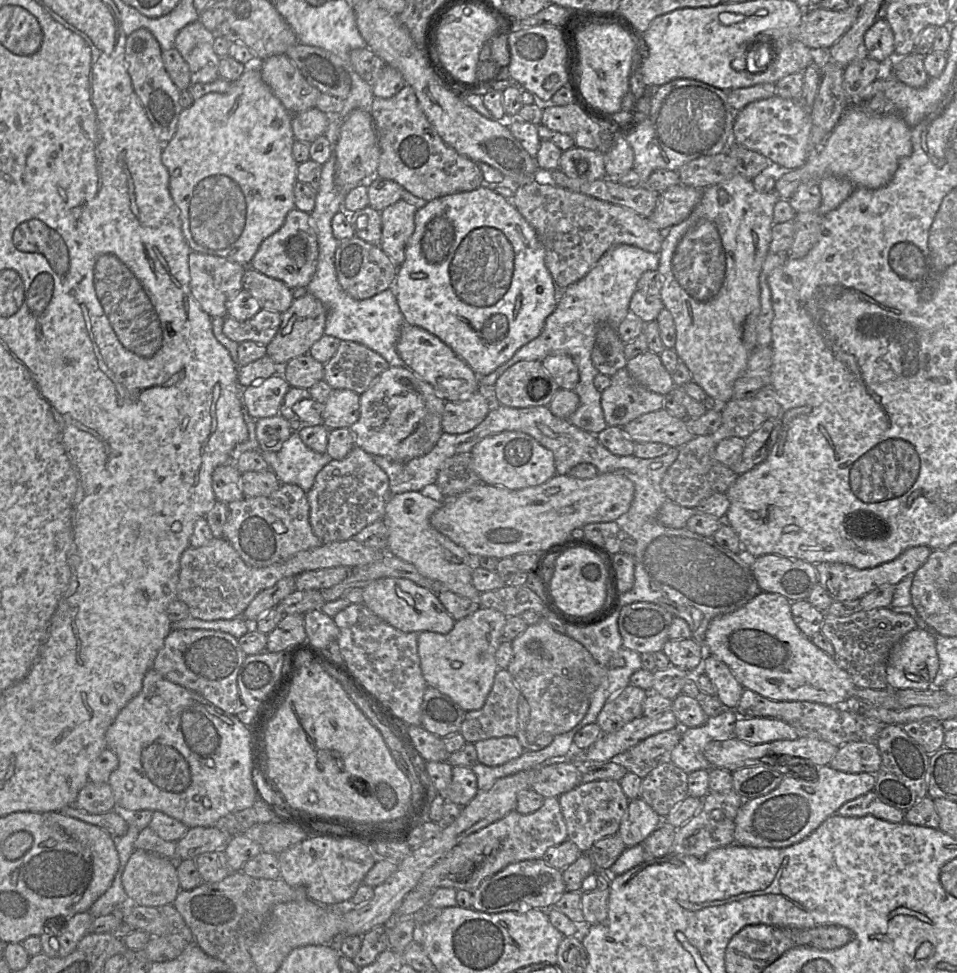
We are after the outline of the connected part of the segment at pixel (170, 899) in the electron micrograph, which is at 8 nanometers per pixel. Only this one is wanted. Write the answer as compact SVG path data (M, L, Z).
M135 849L122 874L122 884L131 903L141 906L160 907L173 904L180 888L175 861L153 852Z

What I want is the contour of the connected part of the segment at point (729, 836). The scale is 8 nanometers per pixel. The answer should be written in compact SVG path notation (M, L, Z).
M734 790L711 792L704 797L697 813L676 831L671 852L704 856L708 852L734 844L735 819L744 799Z

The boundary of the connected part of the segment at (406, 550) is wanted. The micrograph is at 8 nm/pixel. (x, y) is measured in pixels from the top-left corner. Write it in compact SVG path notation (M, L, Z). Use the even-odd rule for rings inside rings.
M416 491L392 495L382 518L388 531L387 550L413 564L422 575L442 582L449 591L479 603L481 592L472 583L472 572L480 567L478 557L482 556L469 554L431 525L430 517L441 505L442 502Z

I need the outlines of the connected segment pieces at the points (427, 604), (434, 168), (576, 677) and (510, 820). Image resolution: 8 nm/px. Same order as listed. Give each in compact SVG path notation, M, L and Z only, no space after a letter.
M385 577L373 580L363 588L363 604L384 622L402 632L436 632L447 634L456 620L448 613L437 594L409 579Z
M405 85L388 99L374 97L371 116L380 148L377 177L395 181L427 202L484 185L477 163L459 154L442 140L420 108L411 86Z
M542 617L538 623L528 625L511 645L513 657L506 669L529 703L534 728L553 736L570 731L586 715L606 668L581 643L555 631Z
M548 797L542 807L531 814L512 811L502 819L467 836L422 875L415 889L454 888L457 891L466 890L473 893L485 879L509 864L541 859L548 848L567 839L567 825L559 799Z

